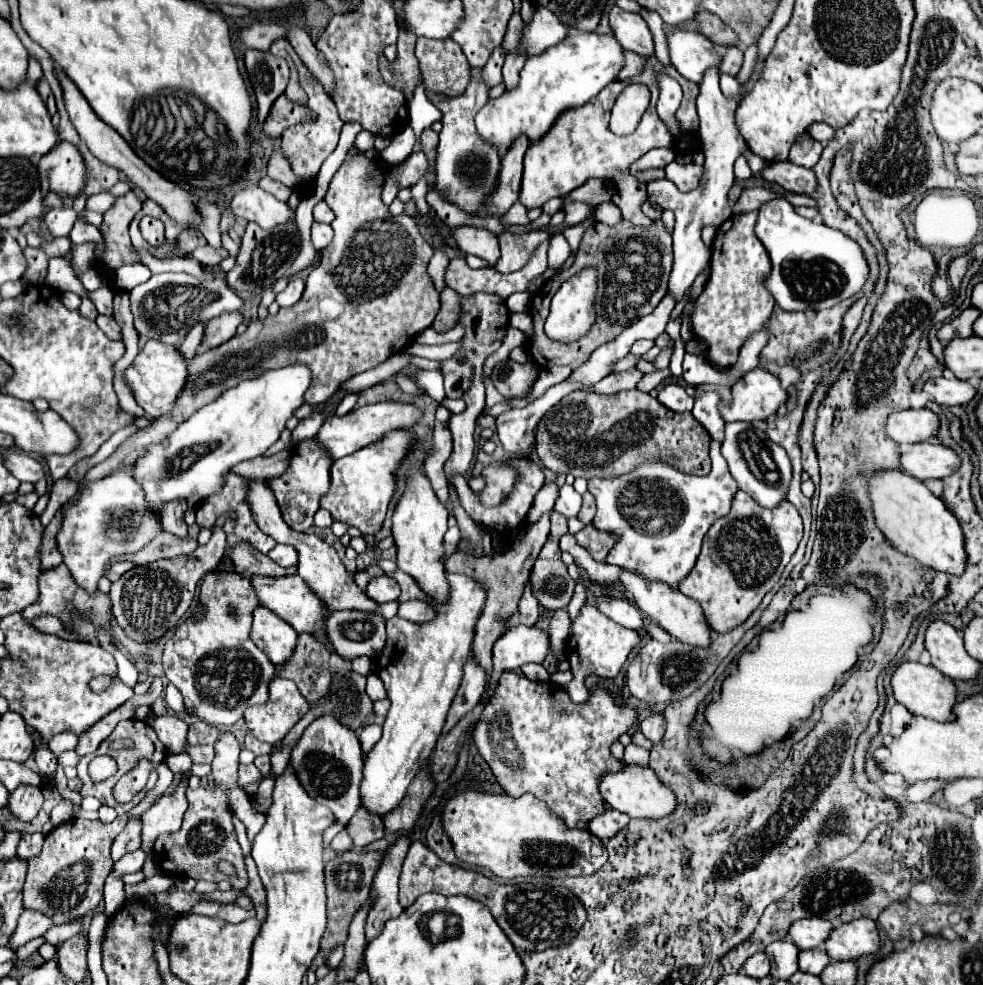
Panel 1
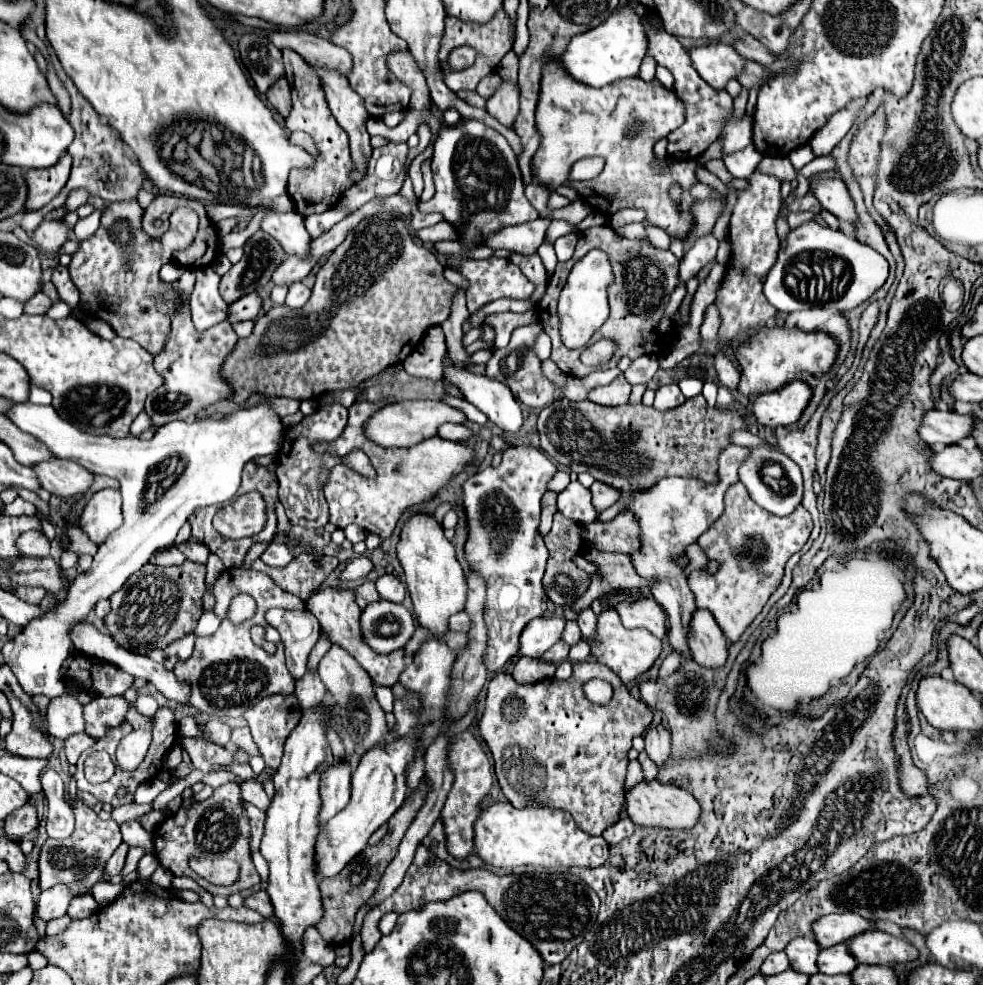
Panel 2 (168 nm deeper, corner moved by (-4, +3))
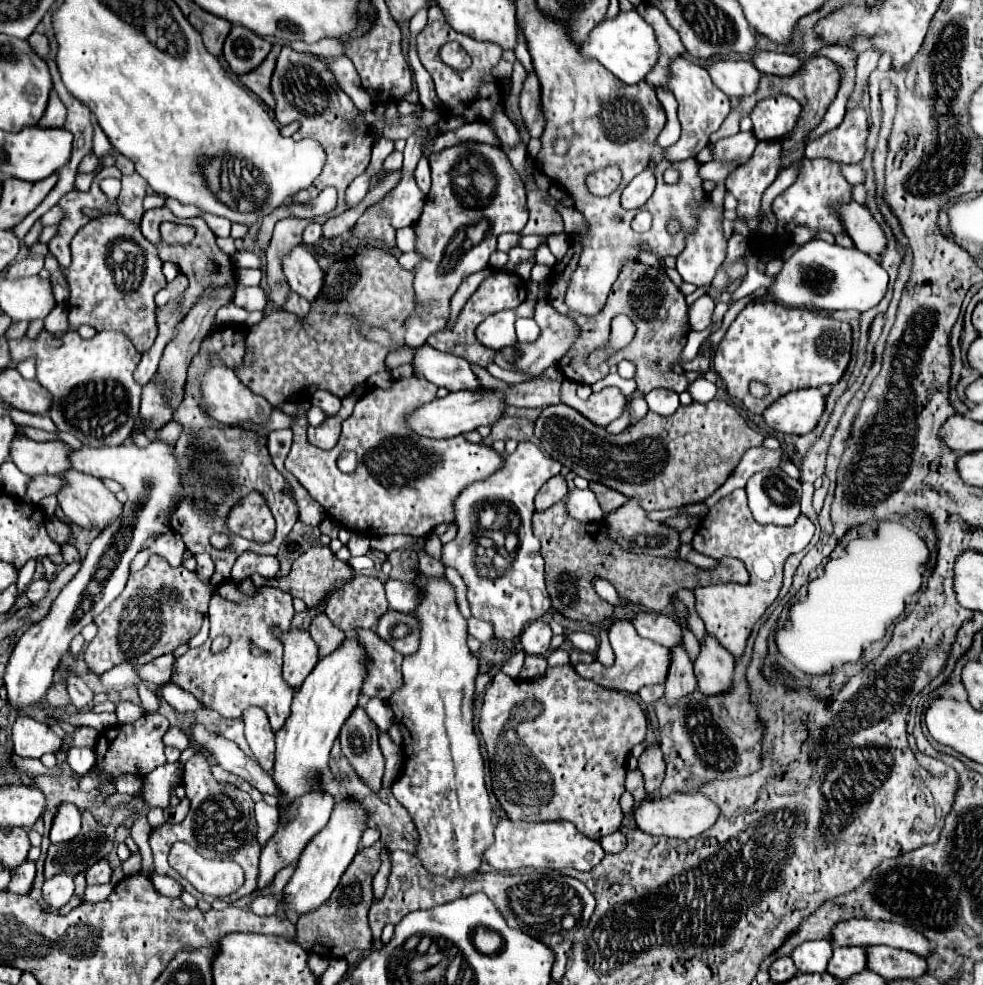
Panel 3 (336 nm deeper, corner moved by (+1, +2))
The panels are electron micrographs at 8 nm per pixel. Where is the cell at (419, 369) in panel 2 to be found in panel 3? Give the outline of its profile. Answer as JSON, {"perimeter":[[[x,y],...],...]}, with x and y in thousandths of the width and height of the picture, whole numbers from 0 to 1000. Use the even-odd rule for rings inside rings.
{"perimeter":[[[420,379],[414,385],[400,387],[398,395],[377,395],[373,397],[361,411],[361,417],[357,423],[349,427],[349,438],[343,448],[343,452],[335,458],[325,456],[312,448],[312,425],[310,419],[314,415],[314,409],[310,409],[304,419],[300,421],[298,429],[298,454],[290,468],[292,478],[296,478],[304,490],[316,501],[316,505],[333,519],[333,523],[349,533],[355,539],[367,541],[371,545],[390,545],[398,541],[412,541],[420,545],[430,545],[432,541],[440,539],[447,531],[459,531],[461,529],[461,509],[469,496],[479,492],[481,488],[489,488],[504,480],[510,474],[512,464],[506,462],[499,454],[491,450],[477,450],[471,444],[459,444],[459,446],[432,446],[424,444],[422,440],[416,440],[412,436],[412,423],[420,415],[424,415],[430,409],[436,409],[443,405],[445,391],[434,387],[430,381]],[[349,456],[357,456],[363,460],[367,470],[363,472],[363,478],[359,482],[347,480],[341,472],[345,460]]]}

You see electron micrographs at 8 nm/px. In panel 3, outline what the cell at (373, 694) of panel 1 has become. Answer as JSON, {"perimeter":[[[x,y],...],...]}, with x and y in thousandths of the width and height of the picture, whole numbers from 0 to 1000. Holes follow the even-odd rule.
{"perimeter":[[[377,708],[377,710],[373,712],[371,722],[375,724],[375,728],[379,730],[379,734],[381,734],[388,742],[392,742],[392,740],[398,738],[398,734],[400,734],[400,722],[398,722],[398,716],[396,716],[392,710]]]}

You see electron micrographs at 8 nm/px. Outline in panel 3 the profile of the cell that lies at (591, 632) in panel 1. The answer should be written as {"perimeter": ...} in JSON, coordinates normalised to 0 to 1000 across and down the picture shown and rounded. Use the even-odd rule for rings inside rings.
{"perimeter":[[[624,628],[620,635],[620,651],[626,661],[626,673],[622,677],[615,677],[611,673],[587,673],[585,681],[595,687],[603,689],[605,693],[617,697],[617,699],[630,699],[636,704],[648,704],[654,695],[664,695],[664,693],[674,693],[679,687],[679,677],[681,677],[681,659],[668,653],[662,653],[654,647],[648,645],[644,635],[638,628]]]}

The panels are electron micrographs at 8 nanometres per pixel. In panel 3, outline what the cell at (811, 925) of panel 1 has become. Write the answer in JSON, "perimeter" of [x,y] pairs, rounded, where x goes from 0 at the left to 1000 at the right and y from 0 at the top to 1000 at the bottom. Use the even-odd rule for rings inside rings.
{"perimeter":[[[862,933],[854,935],[845,945],[845,959],[904,959],[910,963],[921,963],[937,972],[945,970],[943,953],[931,943],[908,937],[908,935],[888,935],[888,933]]]}

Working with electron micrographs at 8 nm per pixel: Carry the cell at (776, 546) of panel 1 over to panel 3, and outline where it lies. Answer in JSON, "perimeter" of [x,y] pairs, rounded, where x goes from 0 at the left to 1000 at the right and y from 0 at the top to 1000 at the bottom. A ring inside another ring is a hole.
{"perimeter":[[[750,496],[742,501],[740,505],[731,507],[729,513],[719,521],[719,525],[713,529],[703,553],[713,563],[733,568],[733,565],[750,565],[758,570],[762,580],[762,592],[731,592],[706,598],[707,616],[711,626],[717,632],[717,639],[731,649],[731,653],[748,667],[754,667],[758,661],[760,647],[770,632],[770,628],[778,622],[778,618],[788,610],[795,598],[797,588],[797,574],[803,563],[817,559],[825,545],[827,545],[827,531],[813,523],[811,529],[805,535],[792,535],[792,533],[774,533],[766,527],[762,515],[760,515],[760,503],[758,496]]]}

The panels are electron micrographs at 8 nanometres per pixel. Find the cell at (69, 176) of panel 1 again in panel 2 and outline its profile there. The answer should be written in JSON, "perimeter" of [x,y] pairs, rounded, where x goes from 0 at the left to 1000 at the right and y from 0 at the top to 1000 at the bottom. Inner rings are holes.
{"perimeter":[[[65,156],[59,166],[45,171],[45,173],[28,173],[26,175],[26,189],[28,189],[28,203],[24,213],[39,213],[47,209],[67,187],[73,171],[71,156]]]}

